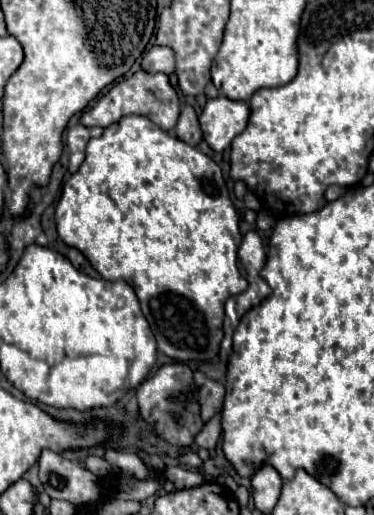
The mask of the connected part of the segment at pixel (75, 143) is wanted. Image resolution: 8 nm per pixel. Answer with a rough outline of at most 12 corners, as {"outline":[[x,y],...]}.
{"outline":[[82,124],[68,128],[72,174],[84,162],[88,140],[100,136],[104,128]]}

